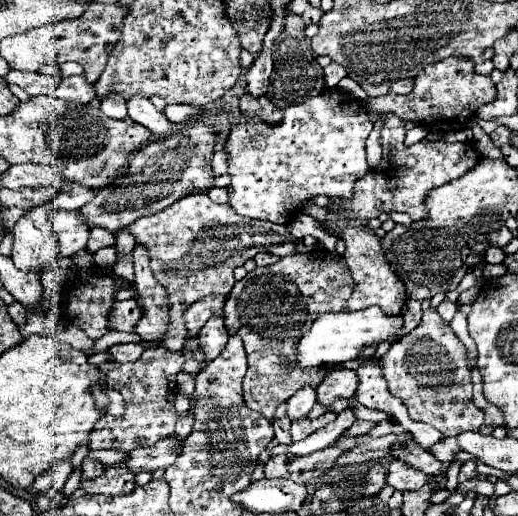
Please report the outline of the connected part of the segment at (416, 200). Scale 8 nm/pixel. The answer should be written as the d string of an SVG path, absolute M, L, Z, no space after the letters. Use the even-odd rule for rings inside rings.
M367 111L367 113L373 123L377 119L383 121L381 139L379 139L383 147L381 161L379 165L369 167L365 177L357 181L353 189L353 197L349 201L329 201L329 205L325 207L329 219L325 223L319 223L319 227L329 229L347 245L343 257L351 269L355 287L349 301L345 303L345 309L361 311L377 305L383 309L383 313L399 315L407 301L405 285L392 270L391 265L385 261L385 253L379 247L379 237L371 227L367 227L367 221L379 217L381 211L409 213L413 221L421 221L423 217L427 217L425 197L429 195L429 191L467 173L479 161L479 153L475 151L473 143L447 143L443 137L437 141L423 139L423 143L415 143L407 147L403 143L405 125L401 117L393 113L379 113L379 111Z

